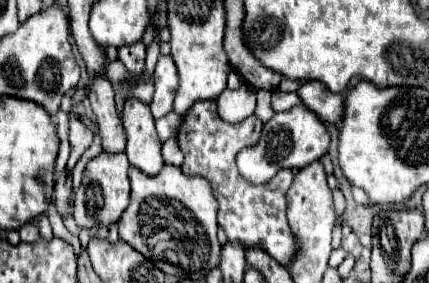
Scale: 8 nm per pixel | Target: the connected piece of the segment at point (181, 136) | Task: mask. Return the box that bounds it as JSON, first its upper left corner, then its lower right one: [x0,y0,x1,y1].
[177,101,297,267]

